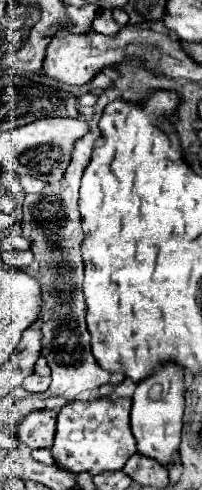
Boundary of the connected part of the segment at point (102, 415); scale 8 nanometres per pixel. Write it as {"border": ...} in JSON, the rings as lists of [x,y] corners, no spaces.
{"border":[[[94,398],[68,402],[58,414],[52,456],[72,472],[116,472],[136,452],[136,438],[130,432],[130,398]]]}

